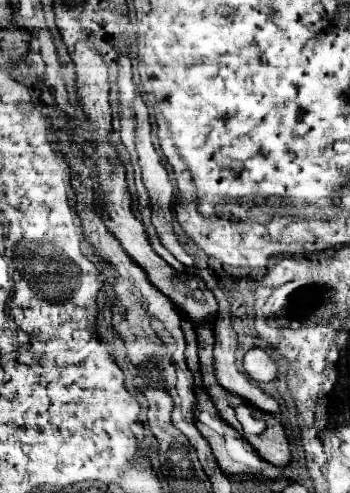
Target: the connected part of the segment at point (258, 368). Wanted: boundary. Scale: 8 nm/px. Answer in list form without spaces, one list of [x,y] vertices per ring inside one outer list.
[[[252,348],[244,356],[244,370],[256,382],[270,382],[276,378],[278,366],[262,348]]]

